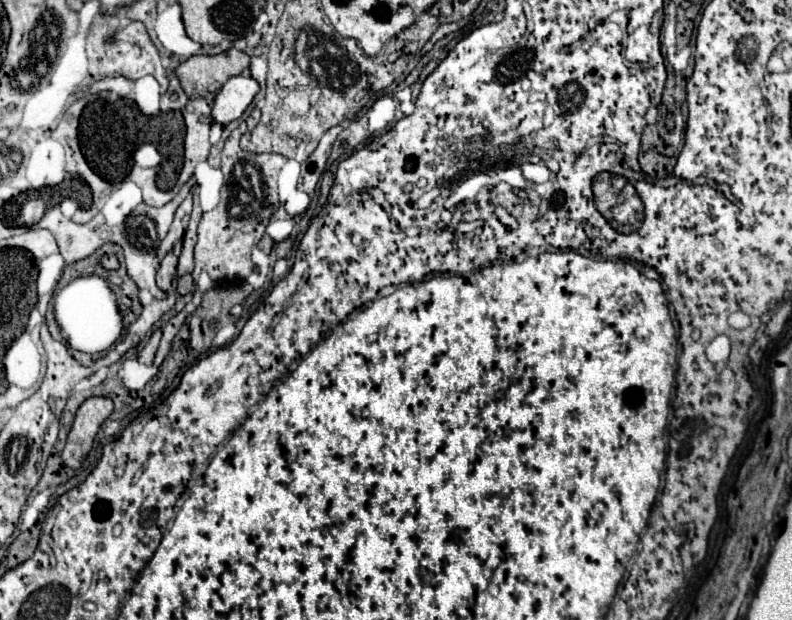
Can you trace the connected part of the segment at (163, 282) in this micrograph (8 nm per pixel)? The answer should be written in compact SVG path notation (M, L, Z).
M168 252L164 256L164 260L160 262L160 268L158 268L158 276L156 276L156 282L162 290L170 290L172 286L172 278L176 274L176 264L178 264L178 256L174 252Z

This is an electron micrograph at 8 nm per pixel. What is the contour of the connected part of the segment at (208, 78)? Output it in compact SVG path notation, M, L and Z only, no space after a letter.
M230 48L218 56L192 56L176 68L176 76L188 98L214 96L226 80L250 66L248 54Z

